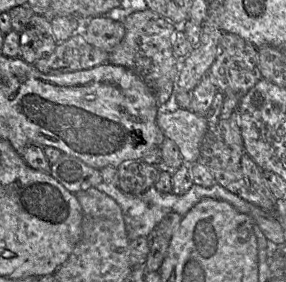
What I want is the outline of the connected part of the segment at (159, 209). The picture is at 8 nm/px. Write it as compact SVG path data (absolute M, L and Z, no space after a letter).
M103 182L97 185L95 188L111 197L120 206L125 222L126 233L130 241L139 237L149 238L158 223L166 215L175 212L181 216L184 216L191 208L193 208L204 198L213 198L226 201L239 212L247 215L249 215L250 211L253 209L253 206L255 206L236 194L226 190L217 183L211 187L203 187L193 184L191 188L183 195L176 195L172 192L161 193L154 187L154 185L140 195L126 195L118 187Z

